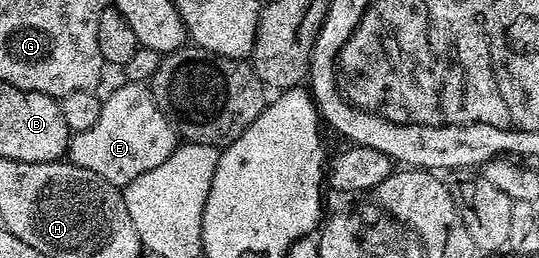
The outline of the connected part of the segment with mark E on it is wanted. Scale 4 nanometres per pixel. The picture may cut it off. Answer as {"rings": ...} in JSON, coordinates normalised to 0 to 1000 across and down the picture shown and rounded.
{"rings":[[[228,322],[186,395],[180,469],[161,508],[134,519],[128,616],[152,655],[171,659],[219,733],[236,725],[262,671],[291,655],[306,609],[323,593],[336,539],[325,484],[291,407],[278,333]]]}

